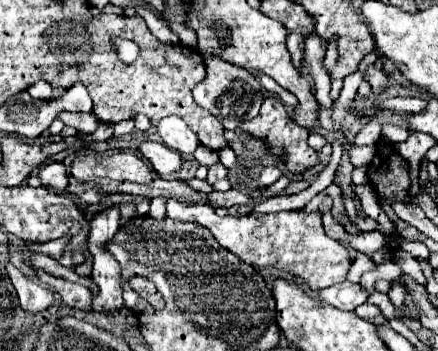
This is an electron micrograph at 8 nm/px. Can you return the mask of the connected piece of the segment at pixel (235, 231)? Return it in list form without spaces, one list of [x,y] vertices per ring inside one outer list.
[[[169,200],[167,216],[173,220],[195,222],[209,228],[215,240],[233,252],[239,260],[263,270],[267,266],[289,272],[301,278],[311,290],[323,290],[343,282],[349,272],[349,250],[343,242],[329,238],[323,232],[321,212],[275,212],[275,214],[245,214],[245,216],[217,216],[207,204],[181,204]]]

